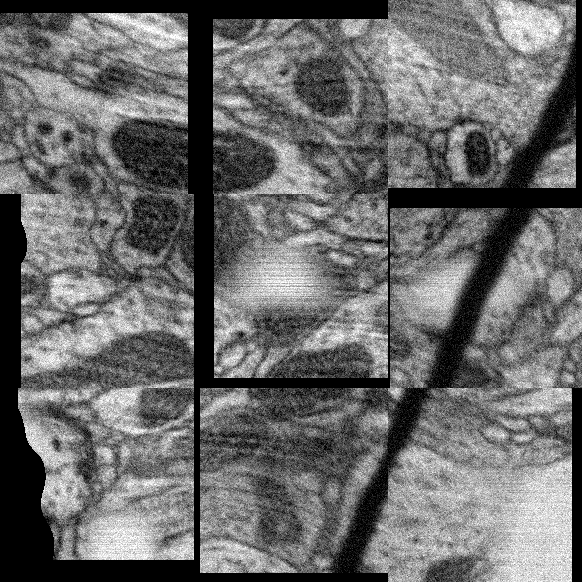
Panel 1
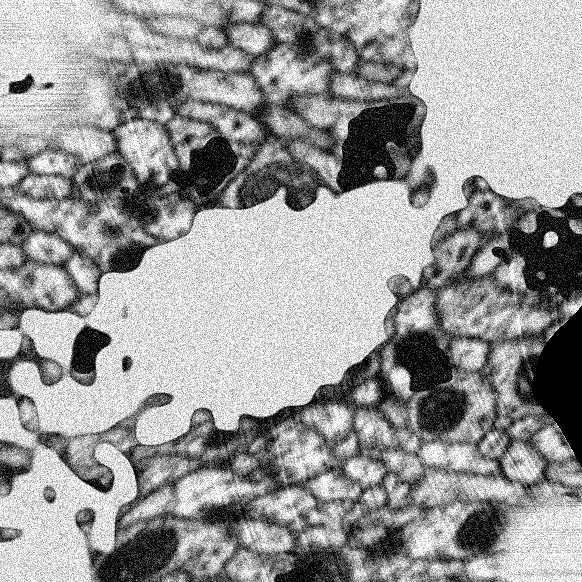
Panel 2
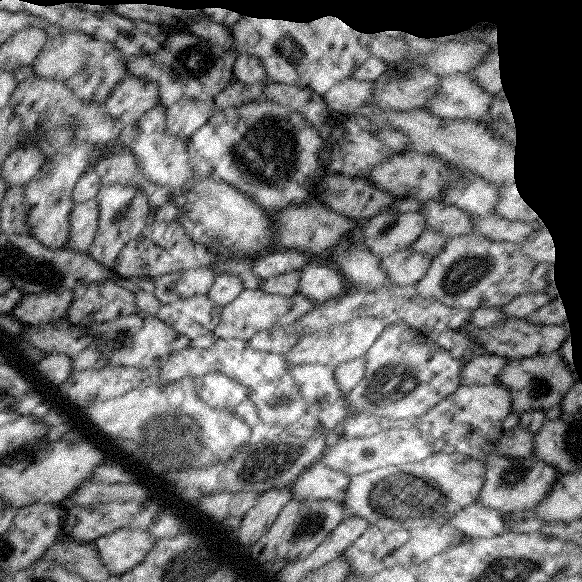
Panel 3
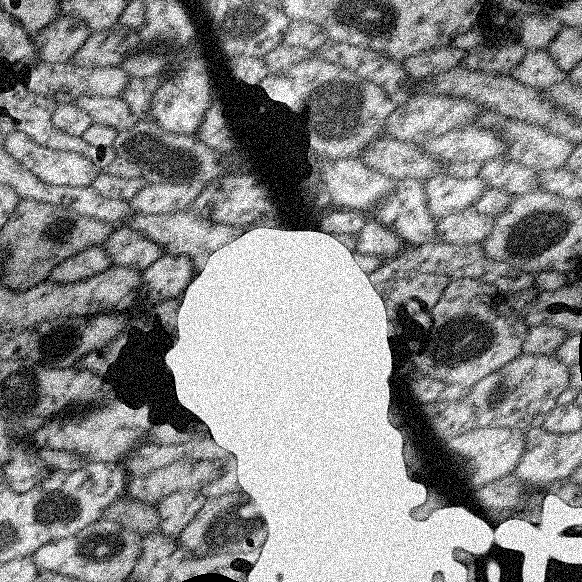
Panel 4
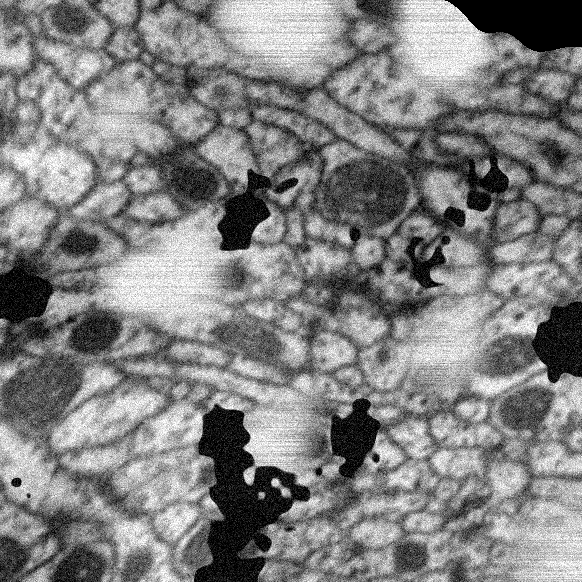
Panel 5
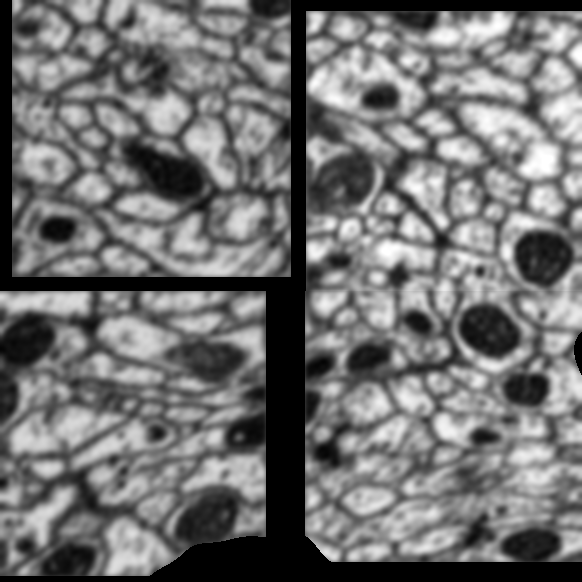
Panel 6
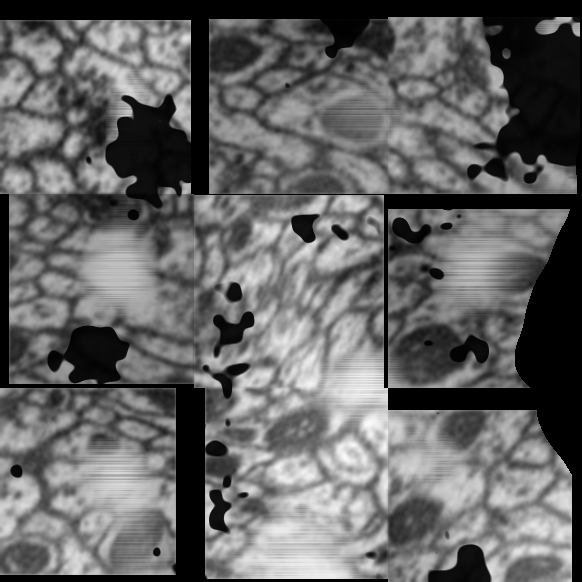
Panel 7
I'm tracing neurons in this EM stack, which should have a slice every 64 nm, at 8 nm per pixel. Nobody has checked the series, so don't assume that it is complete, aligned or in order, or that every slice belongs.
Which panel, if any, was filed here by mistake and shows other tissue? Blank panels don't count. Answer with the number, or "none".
1

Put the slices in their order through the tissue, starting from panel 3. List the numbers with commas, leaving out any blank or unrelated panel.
3, 4, 7, 6, 5, 2

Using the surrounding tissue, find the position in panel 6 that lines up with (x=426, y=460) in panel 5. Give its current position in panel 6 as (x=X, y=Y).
(x=420, y=419)

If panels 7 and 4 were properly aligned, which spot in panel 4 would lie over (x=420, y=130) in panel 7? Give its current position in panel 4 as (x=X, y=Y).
(x=426, y=105)

